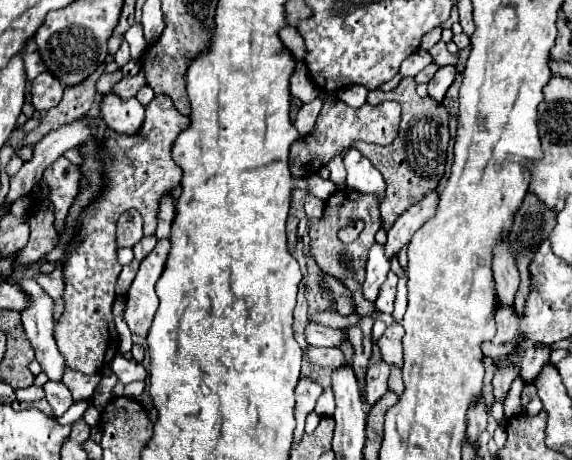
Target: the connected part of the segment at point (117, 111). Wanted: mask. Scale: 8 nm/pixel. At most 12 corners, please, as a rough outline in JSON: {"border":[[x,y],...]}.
{"border":[[108,92],[100,118],[116,132],[134,134],[142,126],[144,106]]}

